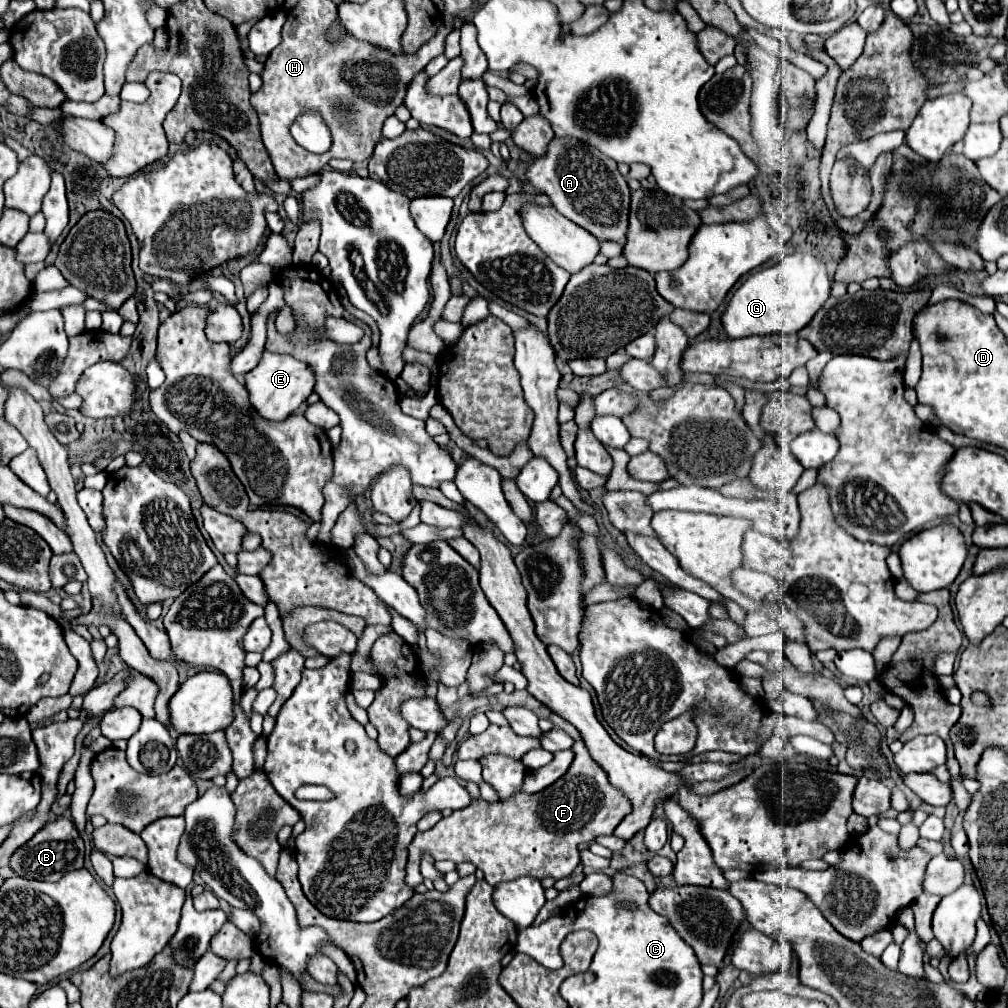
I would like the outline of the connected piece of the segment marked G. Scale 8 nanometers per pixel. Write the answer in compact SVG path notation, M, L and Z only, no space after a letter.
M793 253L779 259L771 267L761 267L733 293L725 313L721 315L723 331L729 339L769 333L797 333L823 307L831 291L829 275L821 259L811 253Z

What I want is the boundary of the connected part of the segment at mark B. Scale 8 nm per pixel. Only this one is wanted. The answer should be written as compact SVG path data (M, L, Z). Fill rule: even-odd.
M59 815L59 819L47 823L43 829L39 829L21 849L13 853L13 859L9 867L25 879L37 879L37 881L59 881L65 873L81 869L85 857L83 839L77 833L73 821L65 815Z

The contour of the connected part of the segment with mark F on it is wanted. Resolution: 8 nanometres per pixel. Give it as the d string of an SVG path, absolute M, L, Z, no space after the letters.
M583 741L573 747L573 765L565 777L557 779L551 787L539 793L515 793L513 797L497 803L487 803L479 795L477 783L467 783L473 801L449 817L441 819L433 829L417 833L409 845L407 883L417 887L421 883L421 855L427 853L435 861L453 859L455 863L469 861L485 873L489 885L511 881L517 877L569 877L579 865L577 845L589 843L599 835L611 835L619 821L631 811L629 799L623 797L607 779L597 763L589 757Z

